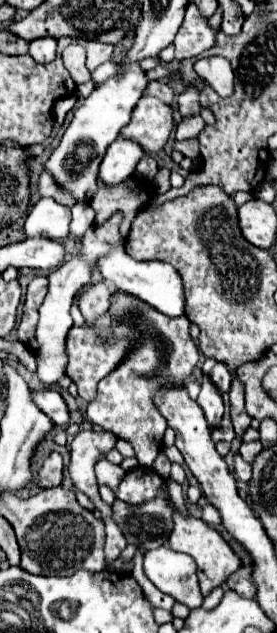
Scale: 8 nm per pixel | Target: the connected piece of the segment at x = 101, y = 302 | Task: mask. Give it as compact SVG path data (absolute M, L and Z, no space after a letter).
M96 282L88 286L80 296L80 312L86 318L86 324L94 324L98 316L102 316L110 306L110 288L104 282Z

